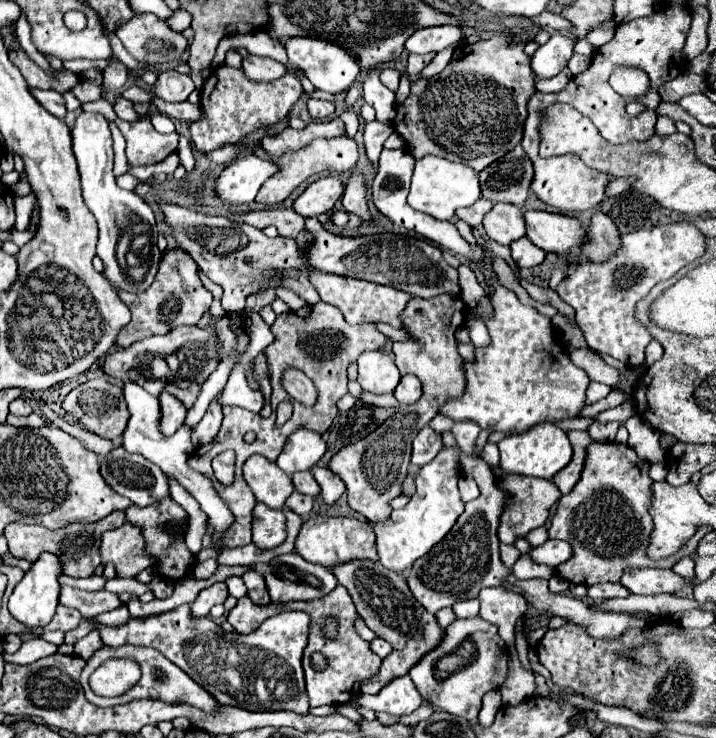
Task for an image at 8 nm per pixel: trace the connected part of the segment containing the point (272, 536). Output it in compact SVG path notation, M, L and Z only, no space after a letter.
M256 504L254 508L254 522L252 522L252 542L262 548L270 550L280 546L286 540L286 516L282 510L264 508L264 504Z

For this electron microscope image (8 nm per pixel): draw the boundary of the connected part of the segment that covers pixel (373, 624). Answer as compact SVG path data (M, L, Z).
M350 560L344 564L334 566L334 574L338 582L348 590L352 596L352 602L366 622L366 626L378 636L384 638L394 646L392 654L382 660L380 672L368 680L362 682L360 692L364 694L376 694L388 680L394 680L396 676L404 676L410 672L414 664L418 664L428 652L432 652L444 638L444 630L438 626L438 620L434 614L426 612L424 606L412 596L406 578L394 570L384 568L380 562L372 560Z

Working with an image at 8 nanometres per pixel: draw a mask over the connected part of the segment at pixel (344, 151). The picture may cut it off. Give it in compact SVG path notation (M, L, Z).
M338 136L338 138L330 138L330 140L316 138L308 146L300 148L296 152L284 152L282 156L270 156L260 144L254 144L250 152L254 156L258 156L262 160L268 160L268 162L272 162L272 164L278 166L278 172L274 176L270 176L264 182L264 186L258 190L256 202L260 202L264 206L276 206L276 204L284 202L312 174L320 174L320 172L336 172L336 174L352 172L352 168L356 168L356 160L358 160L358 146L348 136Z

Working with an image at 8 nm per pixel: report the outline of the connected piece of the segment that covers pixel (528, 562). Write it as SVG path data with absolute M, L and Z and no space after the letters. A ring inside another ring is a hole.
M522 554L516 564L512 566L512 572L516 574L516 578L520 580L526 580L526 578L546 578L550 580L554 576L554 570L550 570L548 566L544 564L536 564L530 554Z

